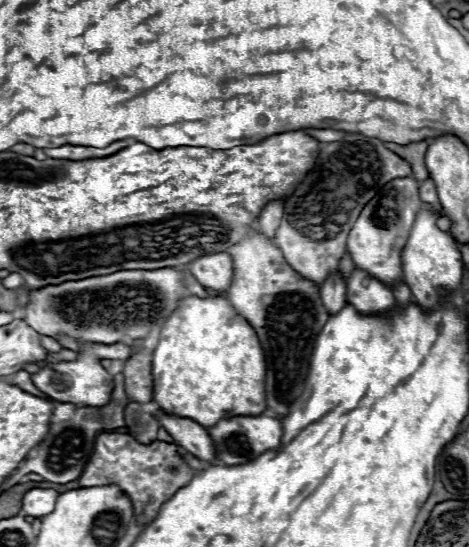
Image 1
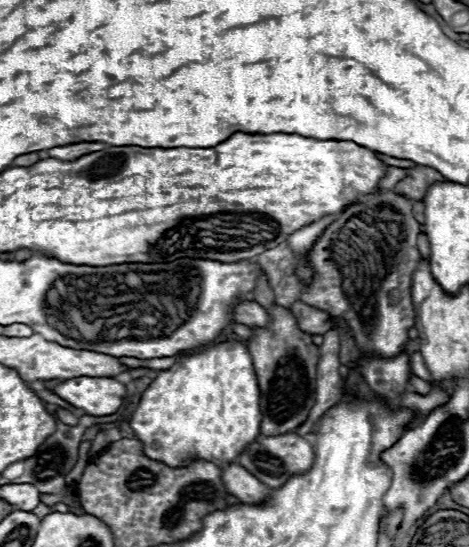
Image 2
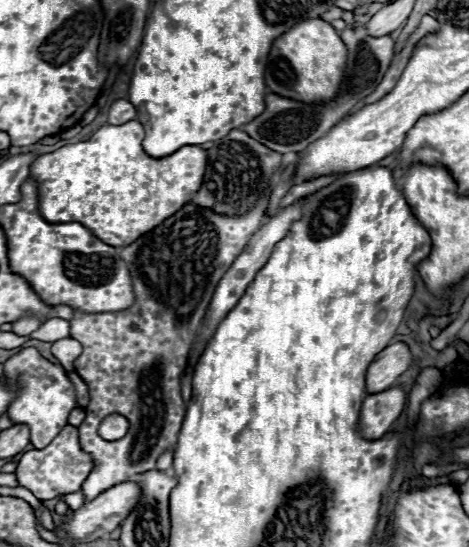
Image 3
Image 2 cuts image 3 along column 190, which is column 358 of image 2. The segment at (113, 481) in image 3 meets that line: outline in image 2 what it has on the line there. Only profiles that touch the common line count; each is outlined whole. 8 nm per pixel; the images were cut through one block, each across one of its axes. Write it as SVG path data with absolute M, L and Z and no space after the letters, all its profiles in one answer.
M380 192L372 194L366 200L350 206L316 242L312 254L310 254L310 266L316 270L316 278L312 286L302 286L298 278L294 276L294 266L298 258L290 250L286 242L280 246L266 250L258 254L254 260L262 266L262 270L268 274L270 288L276 294L276 302L280 306L292 306L296 300L304 300L310 306L316 306L320 310L328 310L332 316L340 316L348 322L348 326L354 332L356 344L366 354L400 354L400 350L408 344L408 330L414 326L414 304L410 296L410 278L420 262L420 252L416 246L416 238L420 234L420 224L412 216L412 202L396 192Z

